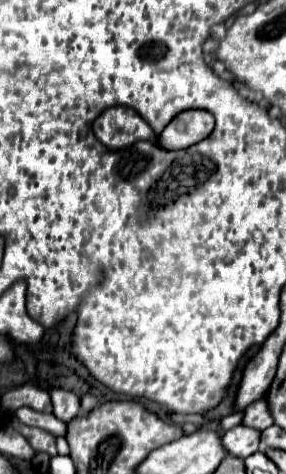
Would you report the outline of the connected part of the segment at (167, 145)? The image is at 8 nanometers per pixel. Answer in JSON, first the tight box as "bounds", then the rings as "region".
{"bounds":[159,109,215,149],"region":[[[193,109],[179,113],[159,135],[163,149],[187,149],[208,137],[215,127],[213,114]]]}

